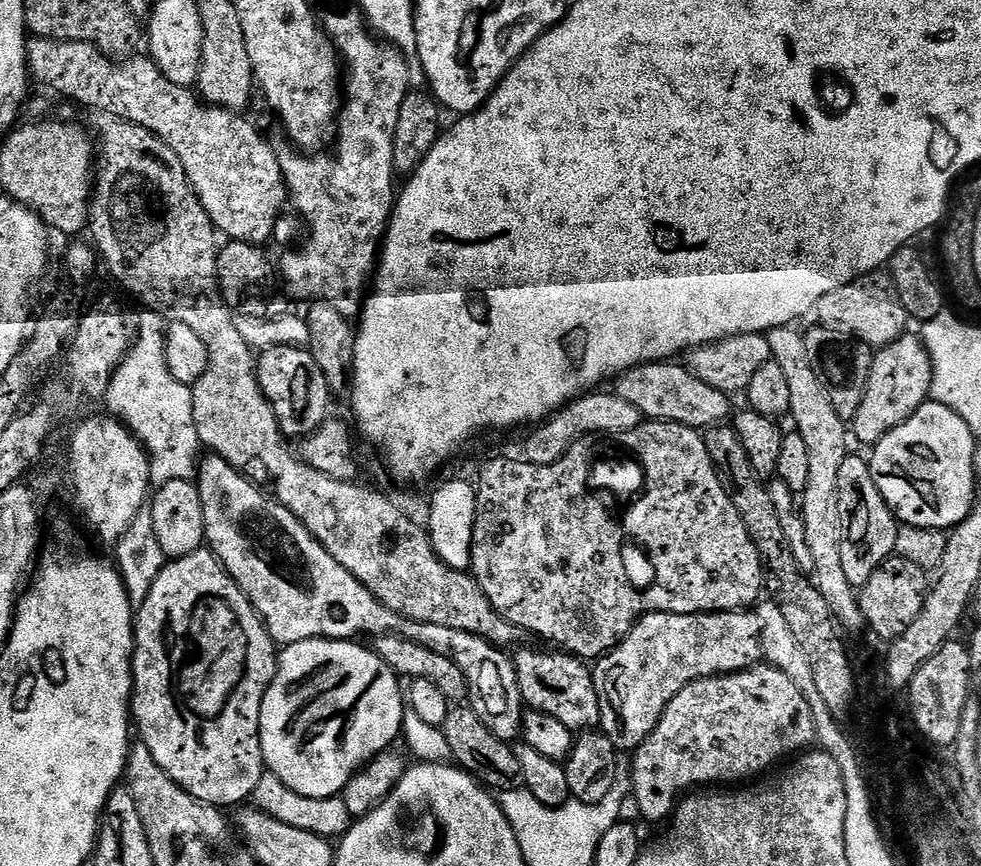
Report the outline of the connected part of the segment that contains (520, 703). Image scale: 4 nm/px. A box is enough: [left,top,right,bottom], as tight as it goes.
[194,455,526,742]

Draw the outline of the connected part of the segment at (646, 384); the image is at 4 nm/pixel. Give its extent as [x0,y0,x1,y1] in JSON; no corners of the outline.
[614,362,733,430]

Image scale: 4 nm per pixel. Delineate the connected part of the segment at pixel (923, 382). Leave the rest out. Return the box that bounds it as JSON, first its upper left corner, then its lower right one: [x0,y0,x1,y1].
[850,334,932,446]

